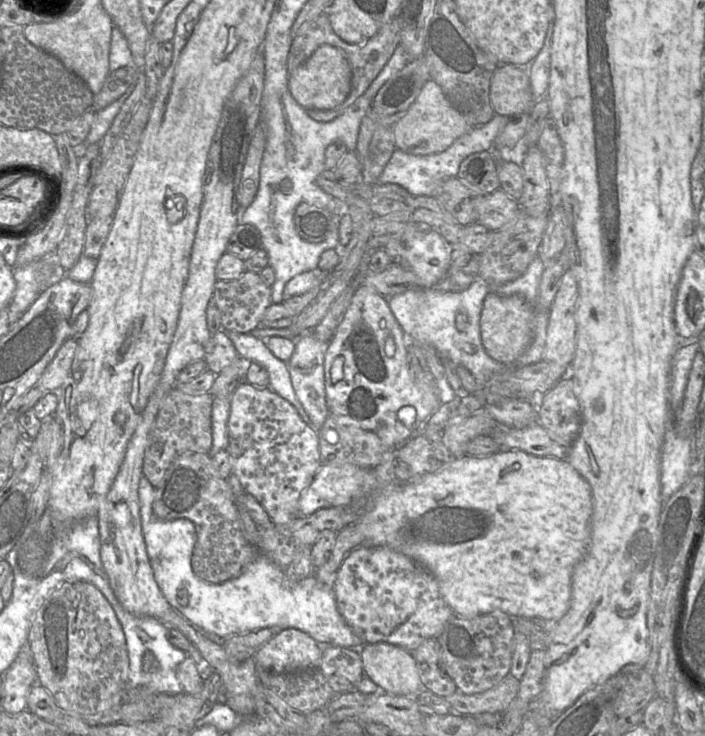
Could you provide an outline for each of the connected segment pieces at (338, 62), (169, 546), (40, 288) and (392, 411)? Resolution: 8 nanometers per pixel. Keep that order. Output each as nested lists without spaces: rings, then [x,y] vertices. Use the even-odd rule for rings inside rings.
[[[331,45],[319,46],[313,54],[289,74],[291,95],[305,110],[332,110],[342,104],[351,90],[352,69],[341,49]]]
[[[142,475],[139,483],[140,517],[143,538],[156,582],[168,603],[193,626],[225,640],[261,628],[296,628],[307,633],[321,646],[357,647],[364,641],[351,629],[340,614],[333,588],[318,581],[312,573],[299,582],[291,581],[287,574],[271,562],[264,554],[258,554],[253,562],[237,577],[223,583],[212,584],[199,579],[193,572],[191,557],[196,541],[196,529],[192,521],[179,518],[171,521],[158,519],[153,512],[156,488]],[[181,589],[188,594],[188,603],[183,607],[177,602],[177,593]]]
[[[53,254],[25,266],[13,267],[13,276],[16,287],[9,308],[22,315],[45,289],[66,276],[66,271],[58,265]]]
[[[362,284],[355,291],[342,322],[329,341],[324,358],[324,377],[329,412],[344,418],[346,424],[375,433],[388,447],[406,444],[417,433],[416,430],[425,428],[424,421],[443,404],[439,388],[434,389],[426,383],[414,381],[404,332],[391,312],[386,298],[370,285]],[[337,357],[344,359],[343,379],[333,382],[331,372]]]

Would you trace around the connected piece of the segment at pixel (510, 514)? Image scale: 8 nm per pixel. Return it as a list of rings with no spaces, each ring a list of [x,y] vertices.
[[[500,450],[483,457],[465,455],[439,470],[426,474],[410,483],[385,487],[374,493],[372,468],[363,468],[349,463],[322,463],[311,484],[301,494],[298,514],[310,515],[321,508],[343,506],[355,498],[373,495],[372,501],[359,522],[363,533],[363,545],[380,546],[400,552],[425,567],[437,581],[440,594],[453,613],[472,618],[493,611],[502,611],[510,617],[539,617],[544,620],[559,620],[569,610],[571,602],[572,577],[575,568],[588,555],[591,547],[591,522],[593,500],[591,489],[585,478],[567,459],[539,457],[521,450]]]

